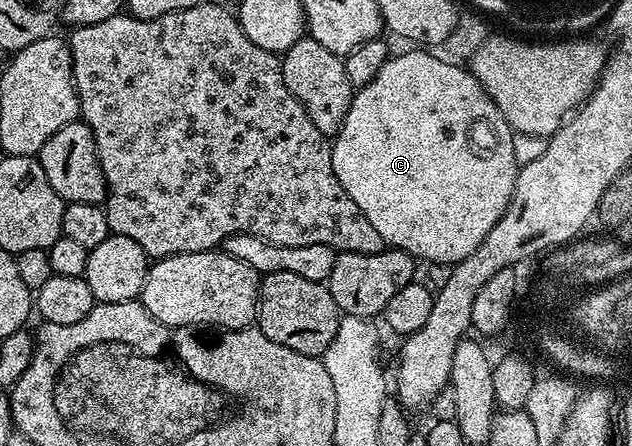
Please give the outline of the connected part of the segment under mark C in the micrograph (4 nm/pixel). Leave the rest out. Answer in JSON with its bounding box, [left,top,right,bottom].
[332,49,518,265]

